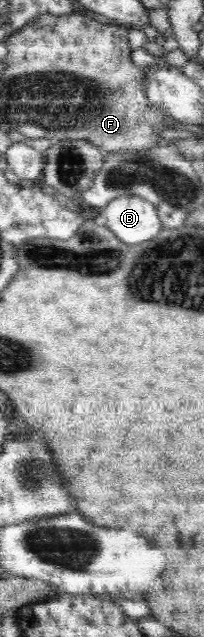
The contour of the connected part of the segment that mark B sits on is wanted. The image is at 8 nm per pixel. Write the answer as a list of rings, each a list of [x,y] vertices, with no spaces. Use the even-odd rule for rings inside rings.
[[[139,196],[116,197],[102,209],[104,225],[126,244],[153,239],[163,227],[156,206]]]

